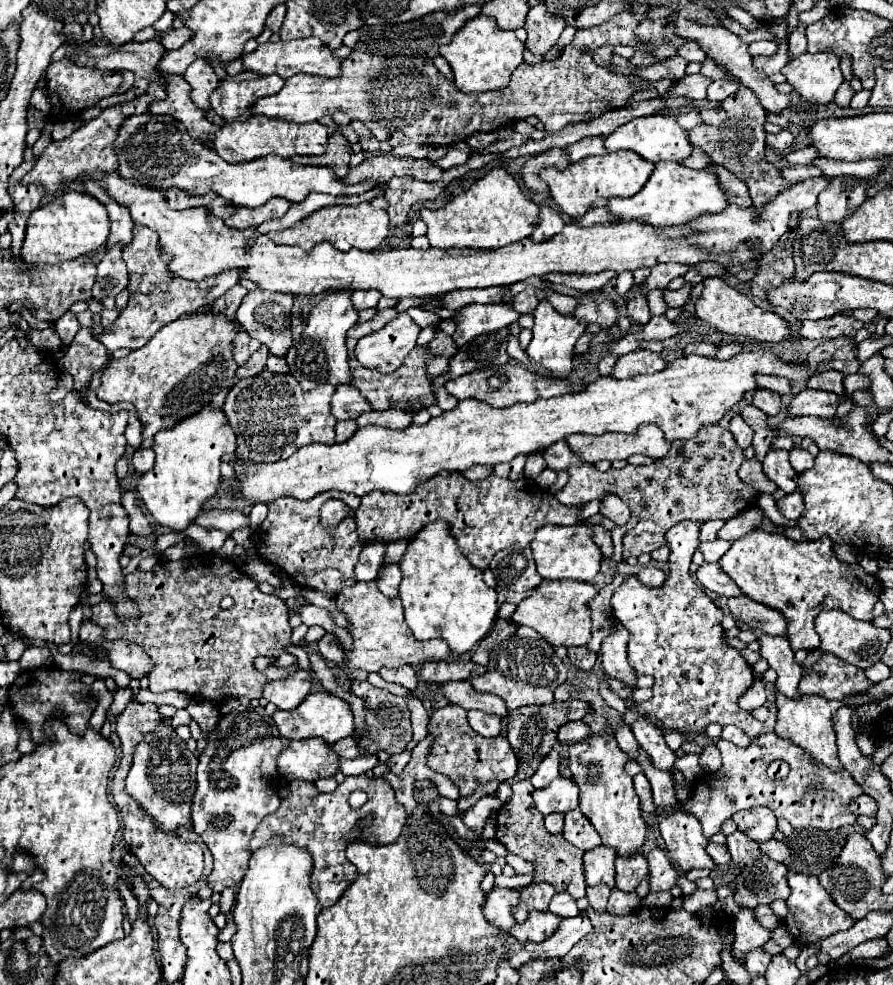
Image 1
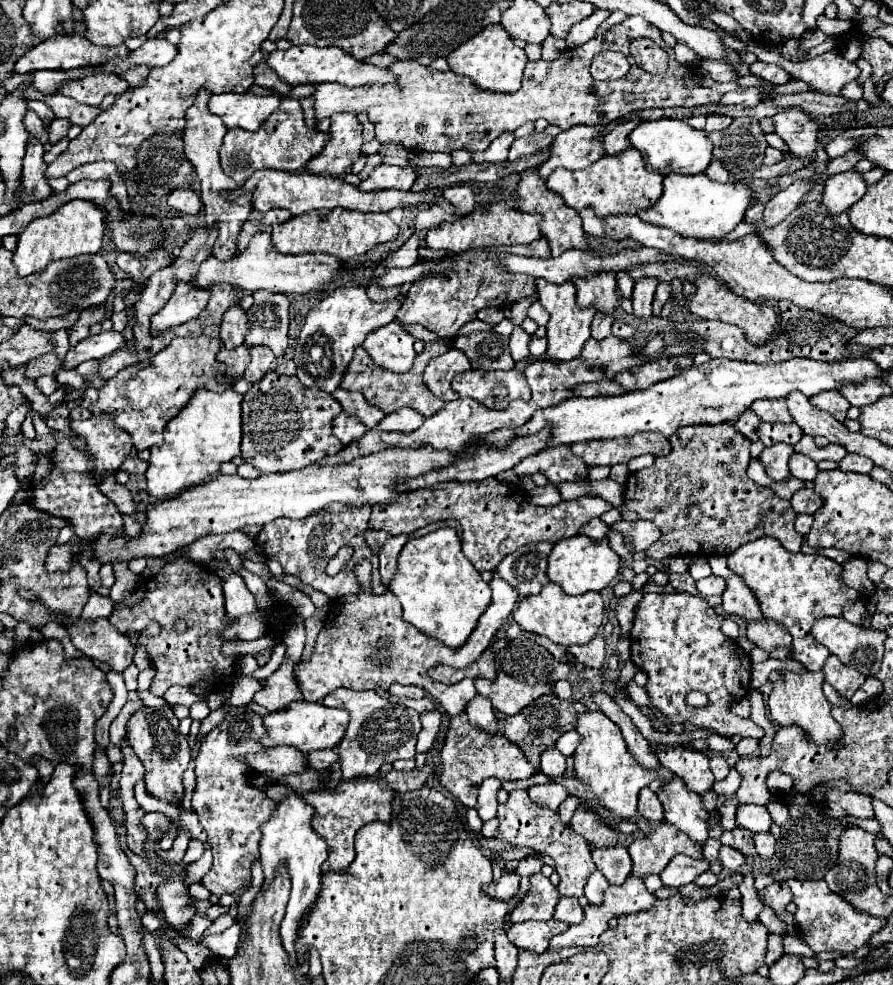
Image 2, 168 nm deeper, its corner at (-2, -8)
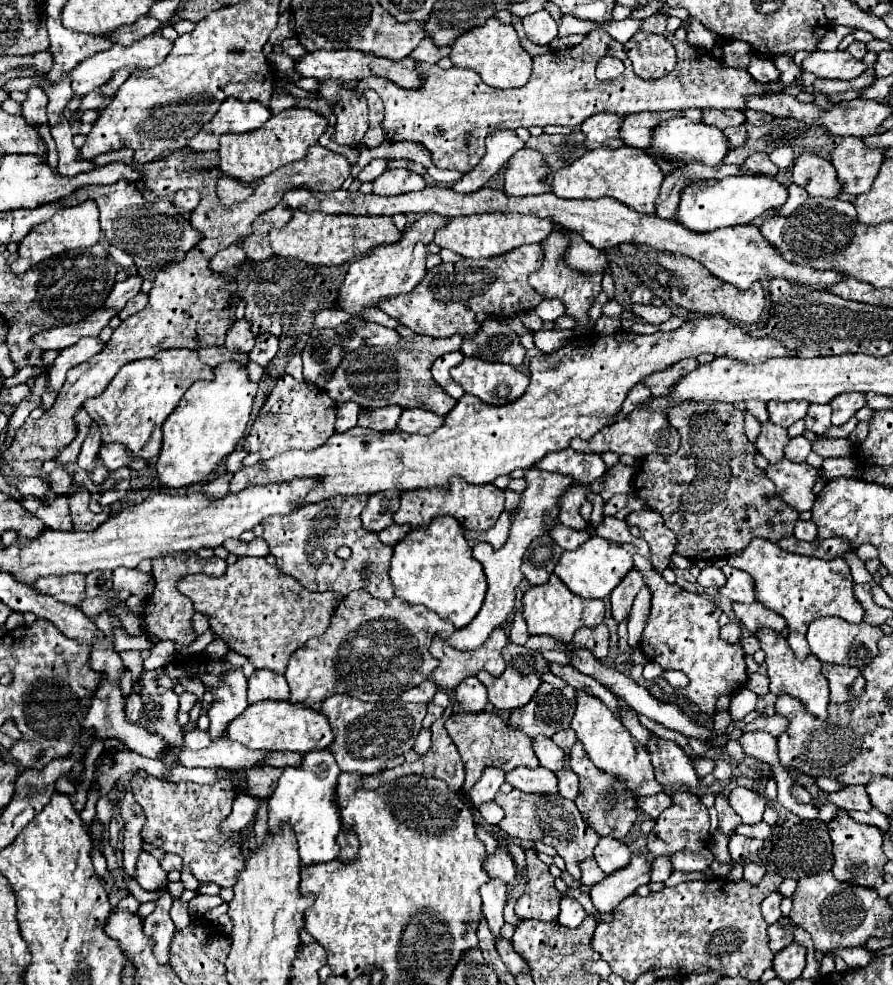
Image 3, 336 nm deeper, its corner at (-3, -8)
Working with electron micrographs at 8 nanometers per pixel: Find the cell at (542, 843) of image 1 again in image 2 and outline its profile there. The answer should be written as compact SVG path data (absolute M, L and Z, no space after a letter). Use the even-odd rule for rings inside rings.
M519 789L519 791L509 793L509 801L505 805L499 805L497 819L499 819L497 839L515 845L515 849L529 847L537 853L549 855L555 861L555 871L561 877L561 881L557 885L559 893L567 895L567 897L581 897L583 895L585 881L589 879L589 873L593 873L593 869L595 869L593 859L591 859L591 847L583 837L573 833L571 827L565 827L559 821L555 811L535 805L533 801L529 801L527 791Z

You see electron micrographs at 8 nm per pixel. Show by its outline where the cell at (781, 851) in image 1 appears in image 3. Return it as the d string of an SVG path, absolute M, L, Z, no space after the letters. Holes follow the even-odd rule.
M760 821L758 825L746 825L746 823L740 823L738 829L736 829L736 833L746 835L746 837L756 837L756 839L766 839L766 837L770 837L772 829L770 829L770 825L766 825L764 821Z

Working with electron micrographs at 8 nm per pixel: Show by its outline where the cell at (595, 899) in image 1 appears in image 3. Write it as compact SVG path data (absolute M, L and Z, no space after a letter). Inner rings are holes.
M594 859L582 861L580 871L582 871L580 881L582 881L586 887L592 887L592 885L596 885L596 883L600 883L600 881L604 879L604 873L602 873L602 869L598 869L598 865L596 865Z

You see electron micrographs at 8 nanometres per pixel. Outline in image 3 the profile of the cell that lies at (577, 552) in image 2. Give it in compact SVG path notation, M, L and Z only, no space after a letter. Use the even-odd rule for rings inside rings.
M592 535L578 549L564 551L564 555L560 557L554 573L578 597L584 597L584 599L604 599L628 575L628 571L632 571L632 567L634 567L634 559L632 557L634 557L632 545L620 545L620 543L606 541L606 539L598 537L598 535Z

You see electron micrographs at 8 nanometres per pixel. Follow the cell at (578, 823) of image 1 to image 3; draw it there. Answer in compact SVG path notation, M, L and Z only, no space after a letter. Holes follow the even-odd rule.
M576 741L574 747L570 749L568 765L580 777L580 795L576 797L576 805L582 813L584 821L602 837L608 835L614 839L622 839L636 821L636 799L626 797L626 789L624 789L622 781L614 781L614 777L608 777L608 773L602 773L602 769L598 769L590 761L590 757L584 751L580 741Z

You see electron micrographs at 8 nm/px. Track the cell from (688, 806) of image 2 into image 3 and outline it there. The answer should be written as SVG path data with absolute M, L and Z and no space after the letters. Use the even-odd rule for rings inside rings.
M652 735L646 743L646 749L652 757L656 779L666 787L668 795L674 795L670 793L672 783L684 783L686 787L682 787L680 791L698 793L696 771L692 767L690 757L682 751L682 747L678 747L674 741L666 741L662 737Z

